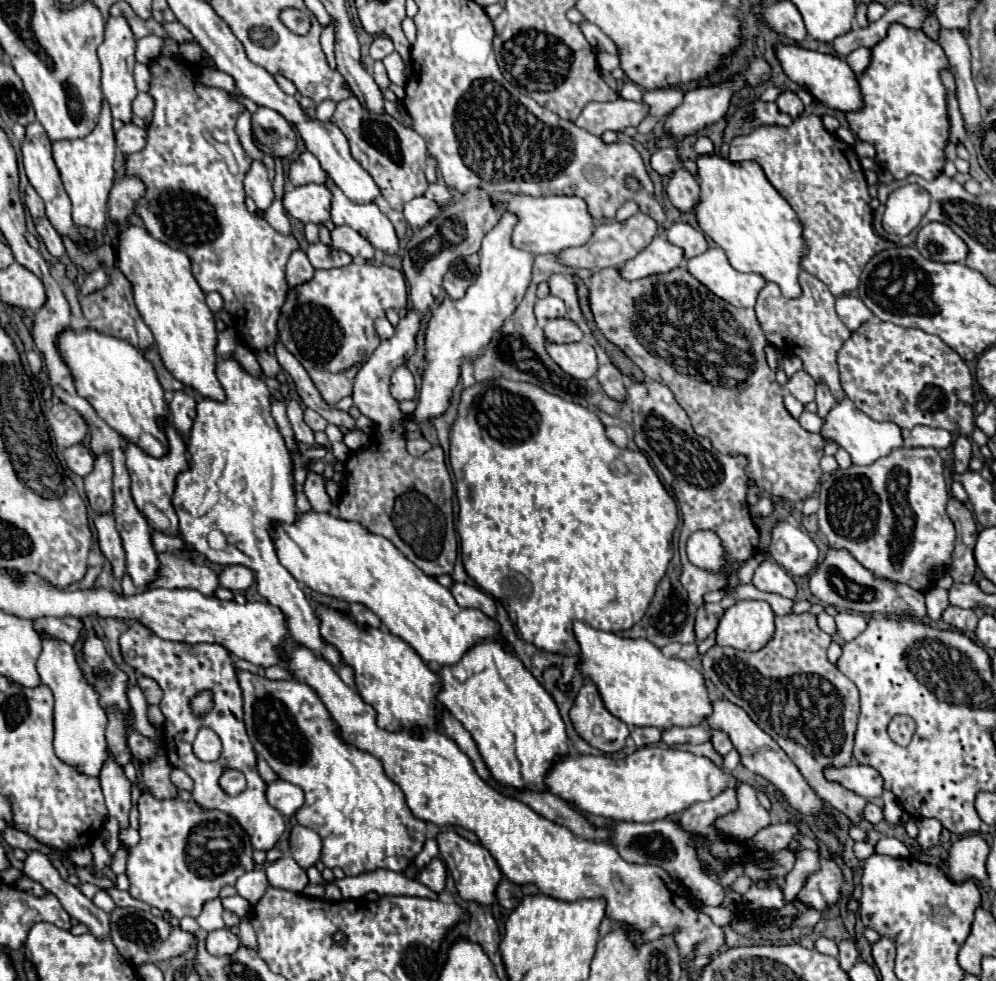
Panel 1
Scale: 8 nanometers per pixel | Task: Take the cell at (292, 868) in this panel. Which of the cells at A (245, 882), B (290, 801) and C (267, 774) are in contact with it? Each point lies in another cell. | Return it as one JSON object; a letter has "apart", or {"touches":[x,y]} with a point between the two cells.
{"A":{"touches":[266,876]},"B":"apart","C":"apart"}

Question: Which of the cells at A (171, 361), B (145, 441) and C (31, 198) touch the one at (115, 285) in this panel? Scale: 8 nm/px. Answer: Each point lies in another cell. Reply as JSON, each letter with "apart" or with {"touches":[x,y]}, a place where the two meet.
{"A":{"touches":[135,304]},"B":{"touches":[114,336]},"C":"apart"}

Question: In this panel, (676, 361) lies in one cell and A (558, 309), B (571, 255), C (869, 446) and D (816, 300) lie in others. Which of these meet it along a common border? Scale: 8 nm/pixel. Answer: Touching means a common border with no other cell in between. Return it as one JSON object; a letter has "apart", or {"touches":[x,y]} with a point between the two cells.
{"A":"apart","B":{"touches":[606,267]},"C":{"touches":[823,437]},"D":{"touches":[761,325]}}

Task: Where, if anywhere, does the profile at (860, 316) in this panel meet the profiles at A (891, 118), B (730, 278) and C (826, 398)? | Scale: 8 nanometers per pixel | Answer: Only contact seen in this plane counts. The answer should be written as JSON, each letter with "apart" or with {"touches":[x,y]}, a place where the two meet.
{"A":"apart","B":"apart","C":"apart"}

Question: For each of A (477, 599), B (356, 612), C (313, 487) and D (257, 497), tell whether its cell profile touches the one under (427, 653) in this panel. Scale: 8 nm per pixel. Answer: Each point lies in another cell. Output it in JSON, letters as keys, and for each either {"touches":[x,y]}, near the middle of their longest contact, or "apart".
{"A":{"touches":[469,607]},"B":{"touches":[370,609]},"C":{"touches":[323,511]},"D":{"touches":[277,553]}}

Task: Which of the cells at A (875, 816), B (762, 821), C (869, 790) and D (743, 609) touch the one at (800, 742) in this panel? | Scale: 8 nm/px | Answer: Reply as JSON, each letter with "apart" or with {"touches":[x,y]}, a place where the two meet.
{"A":{"touches":[863,812]},"B":"apart","C":{"touches":[840,784]},"D":{"touches":[749,650]}}

